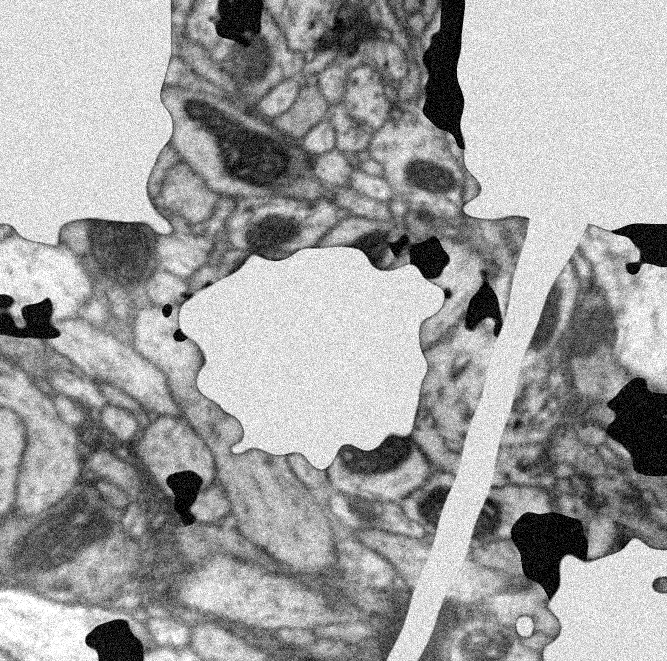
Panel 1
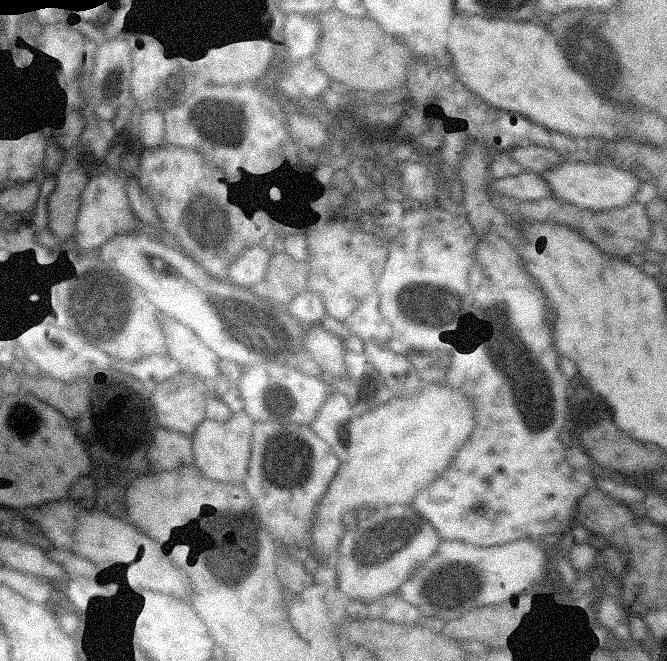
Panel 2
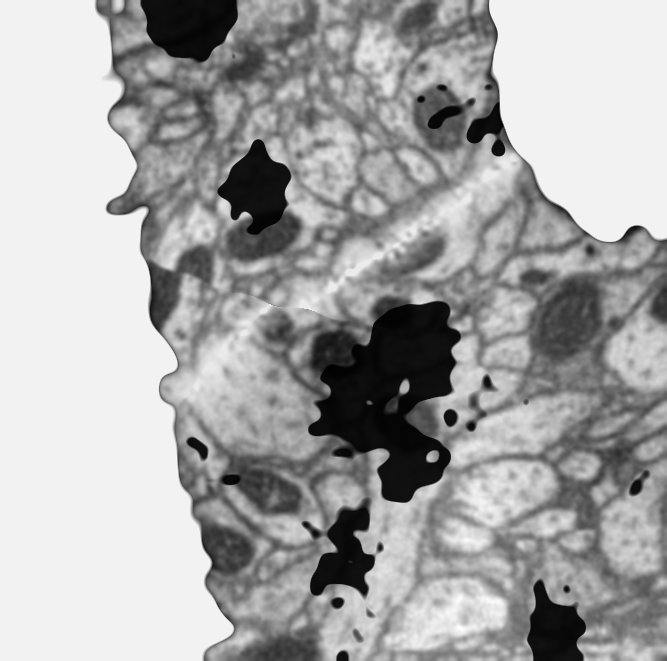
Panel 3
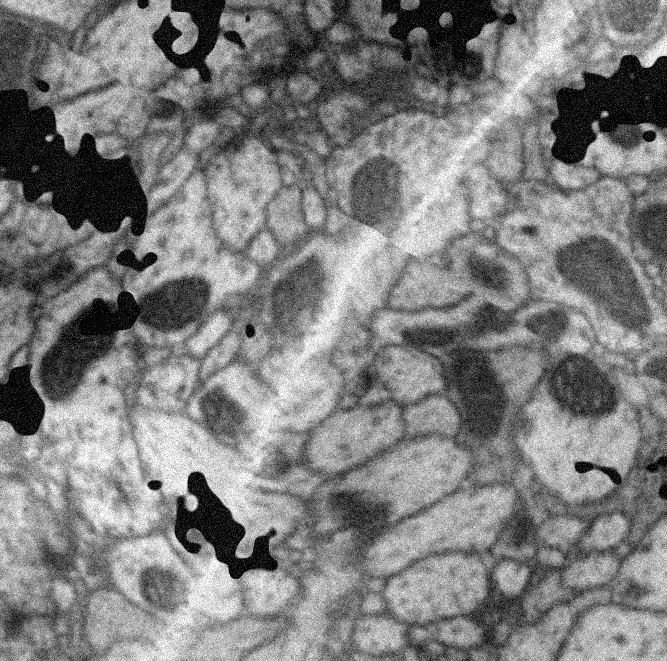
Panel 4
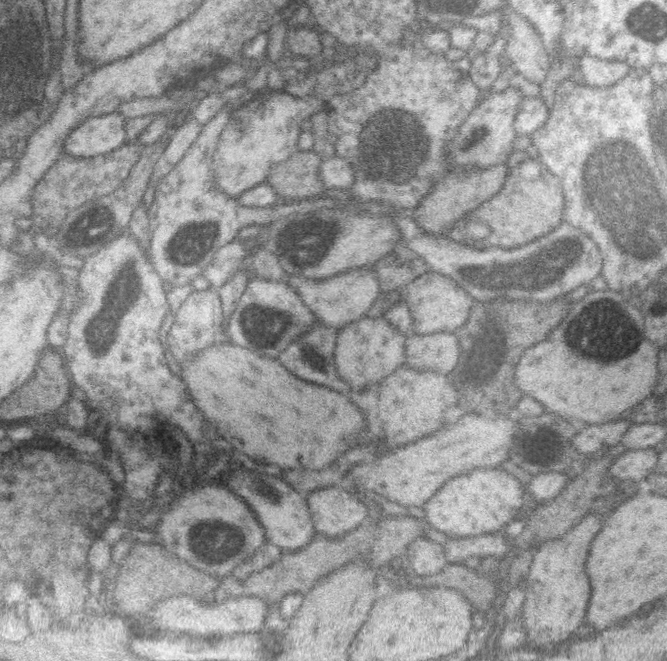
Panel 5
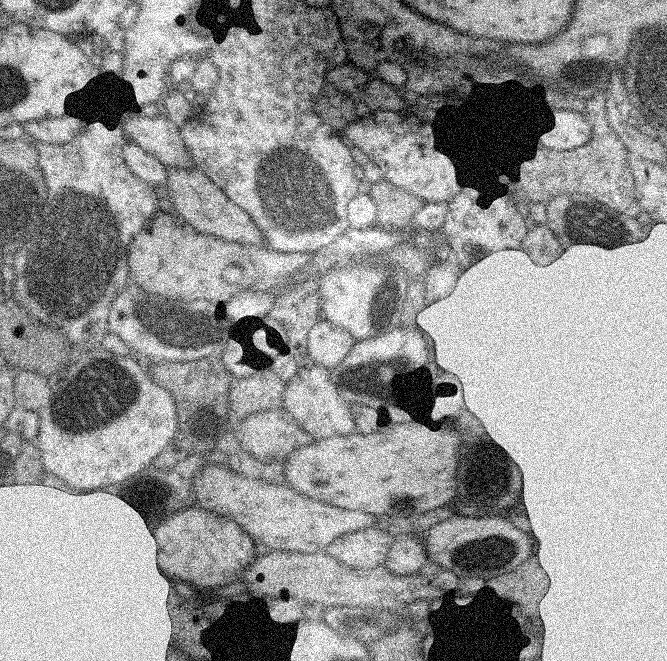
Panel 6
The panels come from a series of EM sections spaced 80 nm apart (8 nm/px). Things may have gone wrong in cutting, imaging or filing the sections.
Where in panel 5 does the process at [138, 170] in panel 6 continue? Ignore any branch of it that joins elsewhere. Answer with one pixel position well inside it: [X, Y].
[530, 114]

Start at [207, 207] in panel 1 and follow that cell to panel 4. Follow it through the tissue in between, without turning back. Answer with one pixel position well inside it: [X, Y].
[367, 289]

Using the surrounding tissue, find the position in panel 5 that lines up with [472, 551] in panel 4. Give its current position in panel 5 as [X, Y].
[492, 470]

